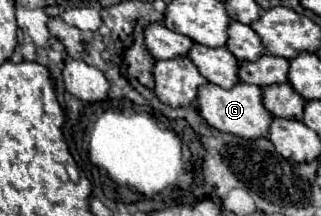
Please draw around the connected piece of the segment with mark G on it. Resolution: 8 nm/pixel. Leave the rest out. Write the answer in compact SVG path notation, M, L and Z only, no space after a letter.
M207 83L199 91L197 109L199 109L199 113L205 117L205 121L211 127L215 127L215 129L219 129L223 133L231 133L231 135L243 137L243 139L267 137L269 125L273 121L273 115L263 105L263 91L261 91L261 87L249 85L249 83L237 83L233 89L223 89L219 85Z

